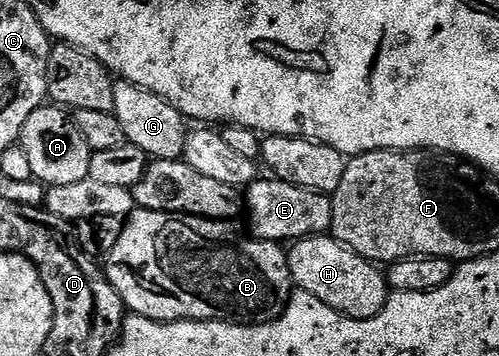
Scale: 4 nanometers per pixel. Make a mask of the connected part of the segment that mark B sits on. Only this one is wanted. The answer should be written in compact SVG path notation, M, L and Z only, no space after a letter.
M134 208L128 217L124 218L122 234L119 241L104 262L105 276L109 278L111 287L121 297L126 310L130 314L146 317L152 321L232 321L235 325L262 325L264 321L274 321L281 317L283 311L289 306L289 299L295 292L295 286L291 279L291 267L289 266L289 254L284 244L275 241L261 241L248 232L240 233L232 220L212 221L209 217L195 217L192 213L164 213L163 211L151 211L150 209Z

